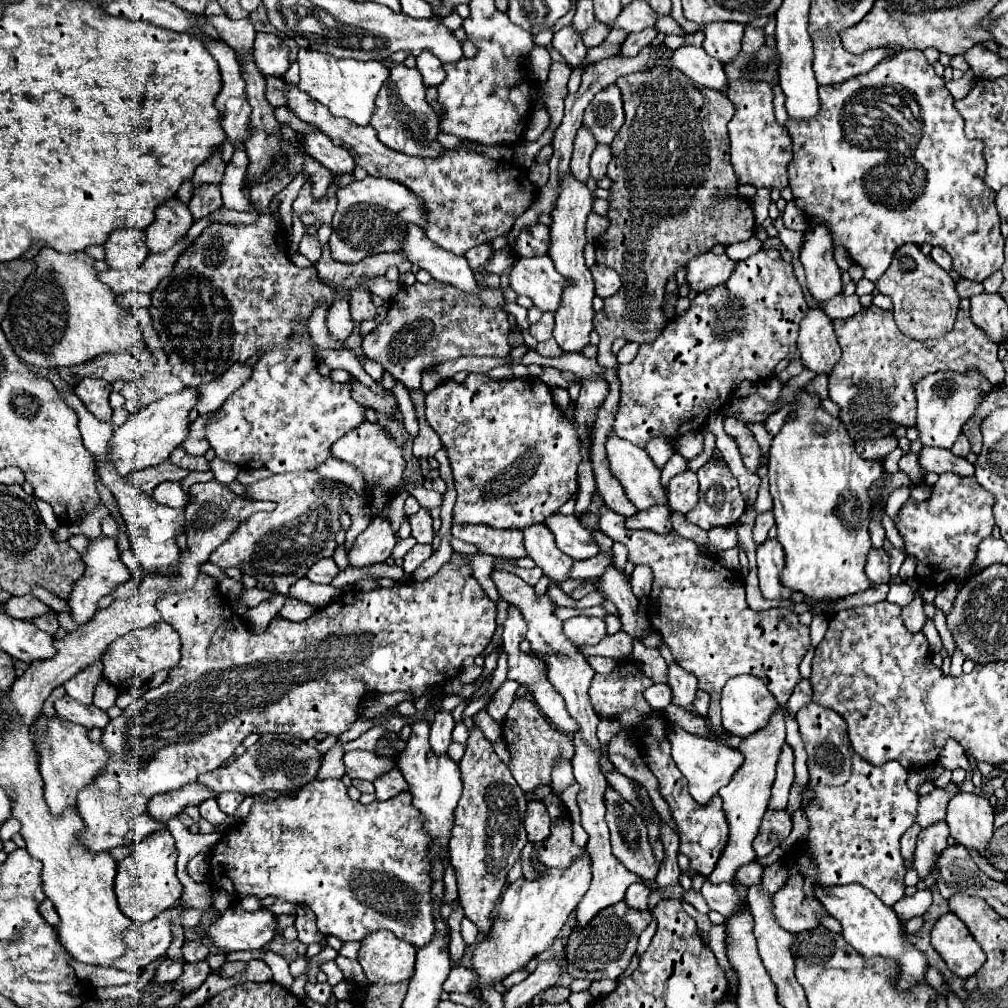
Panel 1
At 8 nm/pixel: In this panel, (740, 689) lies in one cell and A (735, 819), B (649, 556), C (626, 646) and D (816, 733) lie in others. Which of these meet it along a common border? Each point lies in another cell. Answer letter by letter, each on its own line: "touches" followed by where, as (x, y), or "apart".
A: touches (763, 726)
B: touches (753, 677)
C: apart
D: apart

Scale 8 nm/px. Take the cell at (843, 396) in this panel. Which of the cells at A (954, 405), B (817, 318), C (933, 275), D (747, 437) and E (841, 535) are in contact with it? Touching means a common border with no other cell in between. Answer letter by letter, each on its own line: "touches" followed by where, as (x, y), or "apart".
A: touches (950, 370)
B: touches (838, 344)
C: touches (929, 338)
D: apart
E: touches (845, 430)

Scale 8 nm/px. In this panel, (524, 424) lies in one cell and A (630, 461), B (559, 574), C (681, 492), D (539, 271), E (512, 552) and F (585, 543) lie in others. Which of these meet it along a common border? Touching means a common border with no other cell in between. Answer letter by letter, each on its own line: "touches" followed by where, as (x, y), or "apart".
A: apart
B: touches (533, 525)
C: apart
D: apart
E: touches (488, 525)
F: touches (550, 515)

